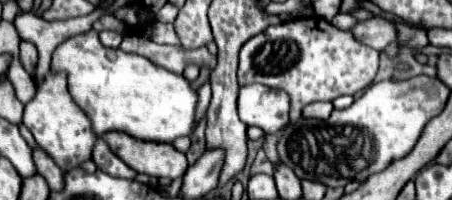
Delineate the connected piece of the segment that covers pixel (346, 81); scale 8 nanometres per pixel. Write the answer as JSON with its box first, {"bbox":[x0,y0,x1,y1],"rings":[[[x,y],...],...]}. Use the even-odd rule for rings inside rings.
{"bbox":[238,17,378,123],"rings":[[[298,17],[280,25],[268,27],[264,33],[248,39],[240,49],[240,65],[238,65],[238,83],[262,83],[274,89],[282,89],[290,95],[290,123],[300,119],[302,107],[314,101],[334,101],[340,95],[354,95],[364,91],[376,77],[378,71],[378,51],[356,41],[350,31],[342,31],[322,17]]]}

